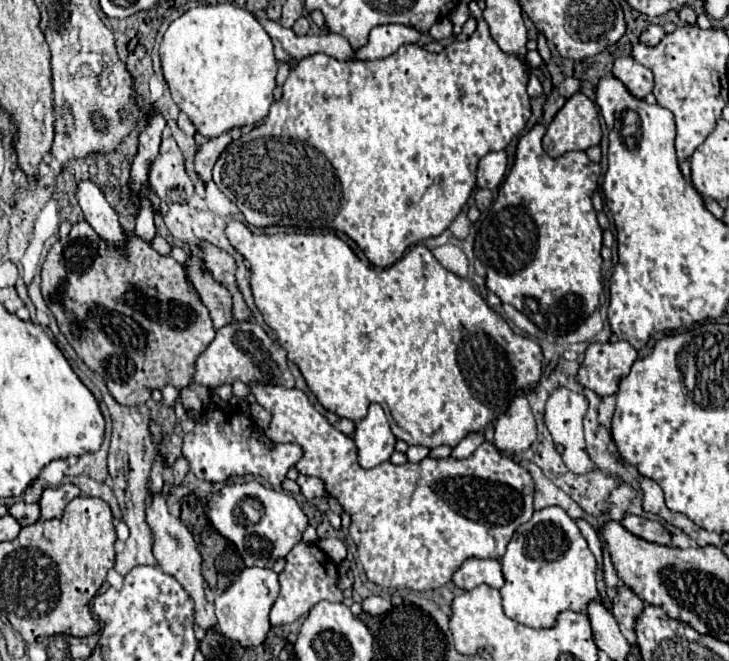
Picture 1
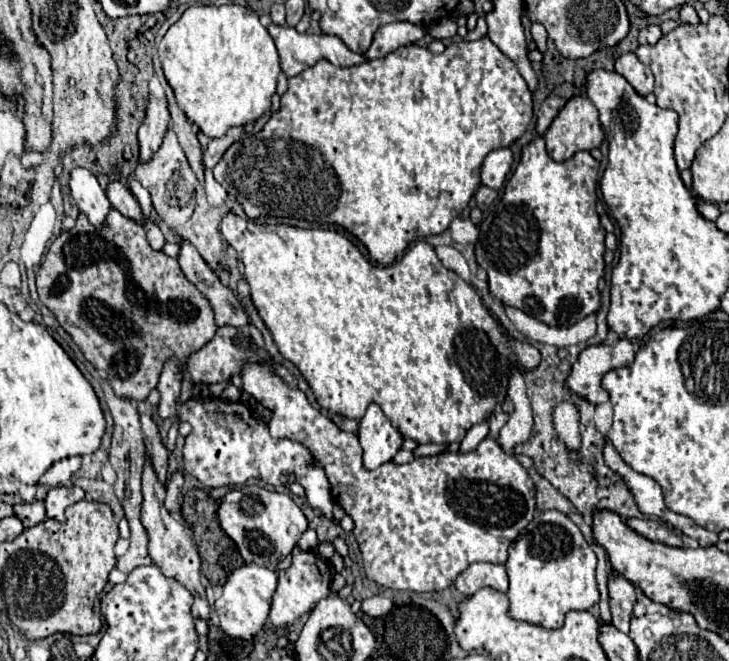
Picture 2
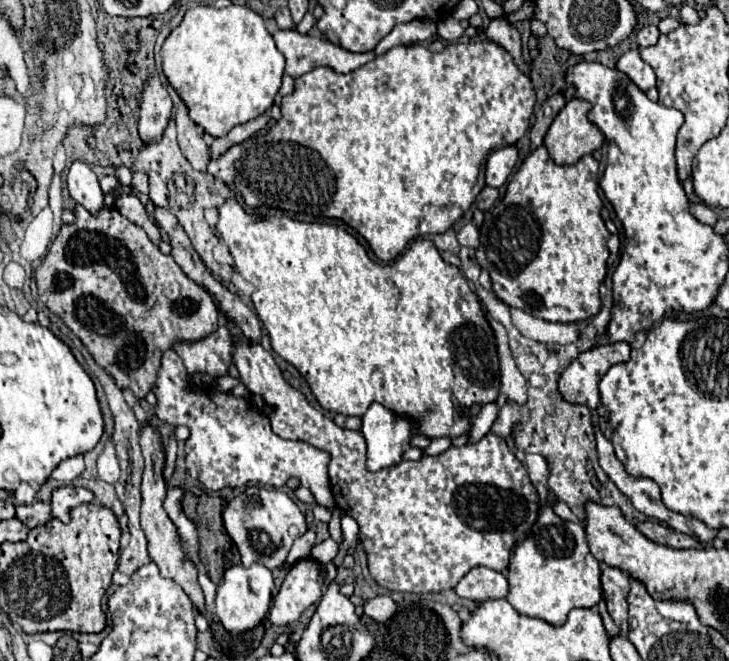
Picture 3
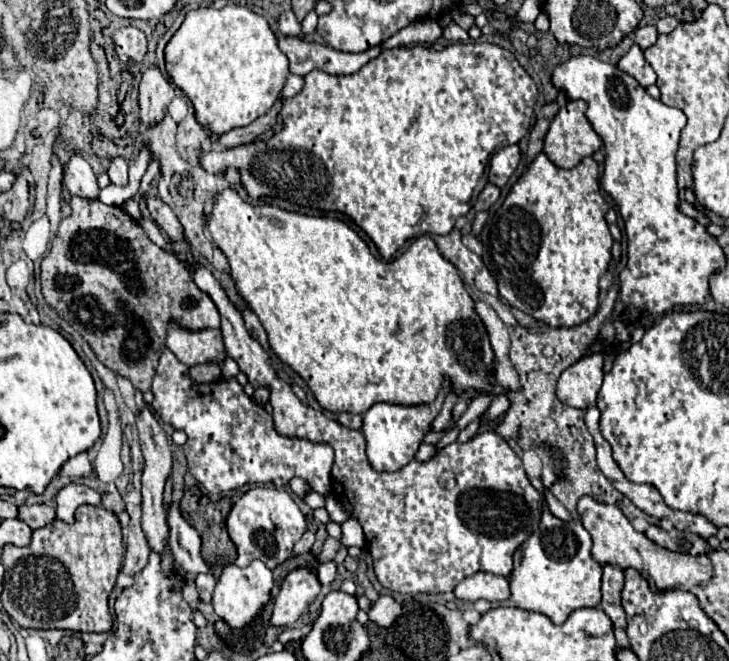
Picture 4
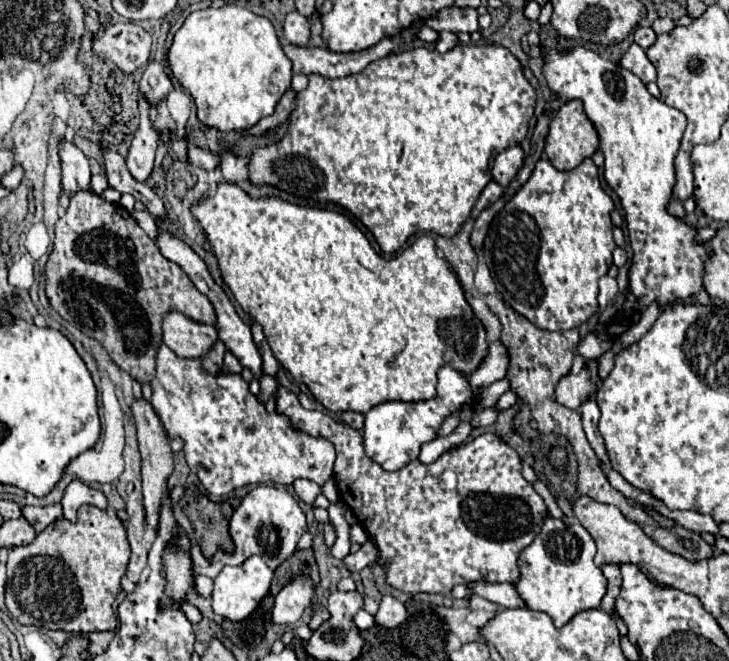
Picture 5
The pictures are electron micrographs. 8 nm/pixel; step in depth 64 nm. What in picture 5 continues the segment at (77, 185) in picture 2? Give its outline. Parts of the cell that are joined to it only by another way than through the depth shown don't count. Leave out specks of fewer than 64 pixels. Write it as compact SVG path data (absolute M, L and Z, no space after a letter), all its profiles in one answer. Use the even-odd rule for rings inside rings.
M62 142L60 144L60 158L62 158L62 186L66 192L92 192L90 188L90 164L82 150L76 144Z

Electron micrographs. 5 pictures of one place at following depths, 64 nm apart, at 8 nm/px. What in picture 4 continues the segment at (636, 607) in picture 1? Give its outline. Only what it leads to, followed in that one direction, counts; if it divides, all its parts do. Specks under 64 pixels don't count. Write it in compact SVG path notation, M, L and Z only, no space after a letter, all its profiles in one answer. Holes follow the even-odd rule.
M604 566L604 574L602 574L602 602L600 606L604 608L604 612L608 614L608 618L612 620L614 626L626 628L626 614L620 602L620 594L624 588L624 570L620 566Z

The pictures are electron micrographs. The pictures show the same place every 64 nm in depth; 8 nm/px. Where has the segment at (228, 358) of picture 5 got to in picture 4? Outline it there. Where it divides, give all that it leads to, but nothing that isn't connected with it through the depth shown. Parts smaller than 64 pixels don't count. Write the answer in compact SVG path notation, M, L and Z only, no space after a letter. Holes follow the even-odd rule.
M226 357L224 364L221 366L221 378L229 379L236 377L240 372L238 364L232 358Z

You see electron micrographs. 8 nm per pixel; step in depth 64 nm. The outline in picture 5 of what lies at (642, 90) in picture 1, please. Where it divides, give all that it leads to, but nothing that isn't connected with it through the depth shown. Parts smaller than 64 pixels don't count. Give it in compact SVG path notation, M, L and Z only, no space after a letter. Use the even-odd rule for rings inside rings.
M632 44L626 50L626 54L620 60L620 66L630 70L632 74L636 74L644 84L656 82L656 70L654 70L652 62L646 58L646 52L638 44Z

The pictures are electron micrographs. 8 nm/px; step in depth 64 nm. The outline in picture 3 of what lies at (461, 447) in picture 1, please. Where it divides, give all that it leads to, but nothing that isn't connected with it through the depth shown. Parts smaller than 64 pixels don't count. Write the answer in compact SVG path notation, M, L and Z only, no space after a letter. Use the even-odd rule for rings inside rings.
M486 404L478 412L478 416L476 416L474 424L472 424L472 430L468 434L468 444L476 444L482 436L486 436L490 432L490 426L496 420L496 414L498 414L498 406L496 404Z

